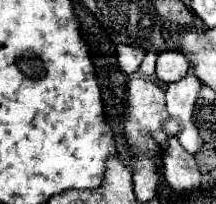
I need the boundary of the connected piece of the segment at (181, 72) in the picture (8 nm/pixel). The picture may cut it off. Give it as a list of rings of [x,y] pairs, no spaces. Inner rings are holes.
[[[162,51],[156,61],[156,77],[164,83],[180,81],[188,73],[188,61],[182,51]]]

